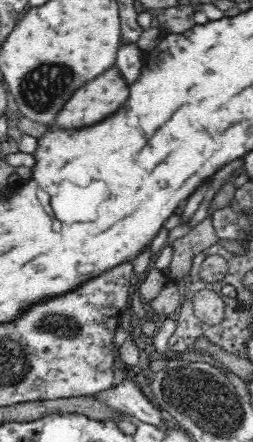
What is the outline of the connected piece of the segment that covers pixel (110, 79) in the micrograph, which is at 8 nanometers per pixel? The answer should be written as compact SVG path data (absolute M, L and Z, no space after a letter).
M112 67L106 73L102 73L100 77L96 77L94 81L88 81L86 85L82 85L80 89L74 91L74 97L70 97L70 101L66 101L66 105L62 107L62 111L53 119L54 126L62 129L80 129L80 127L88 127L94 125L102 119L106 119L108 115L116 113L124 101L128 99L128 85L126 81L120 77L118 69Z

